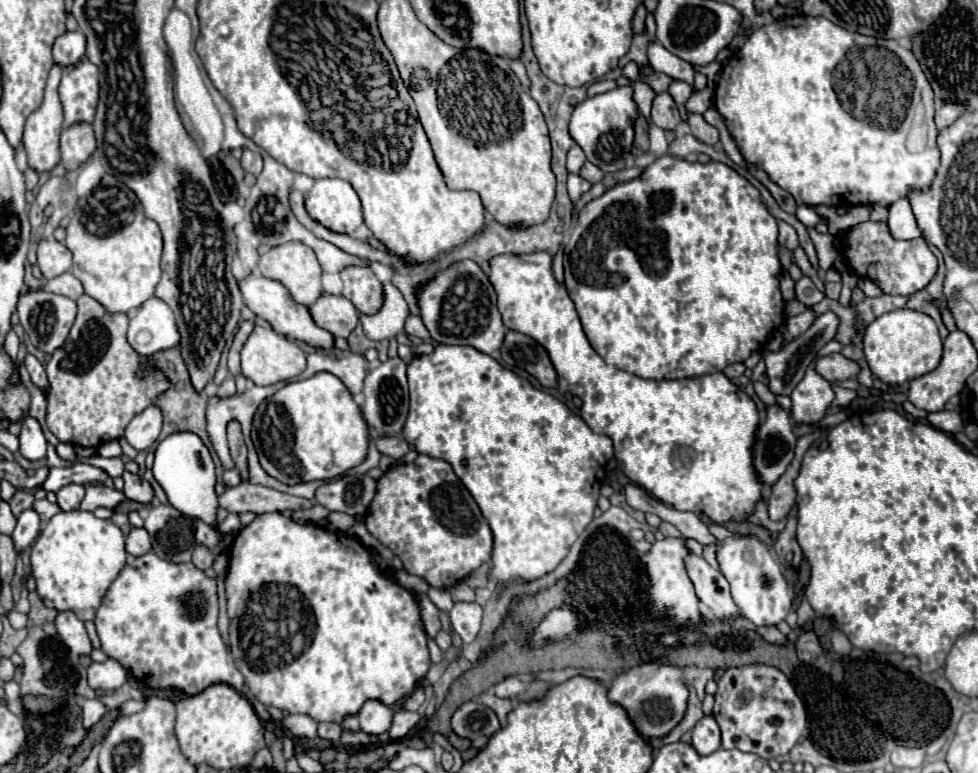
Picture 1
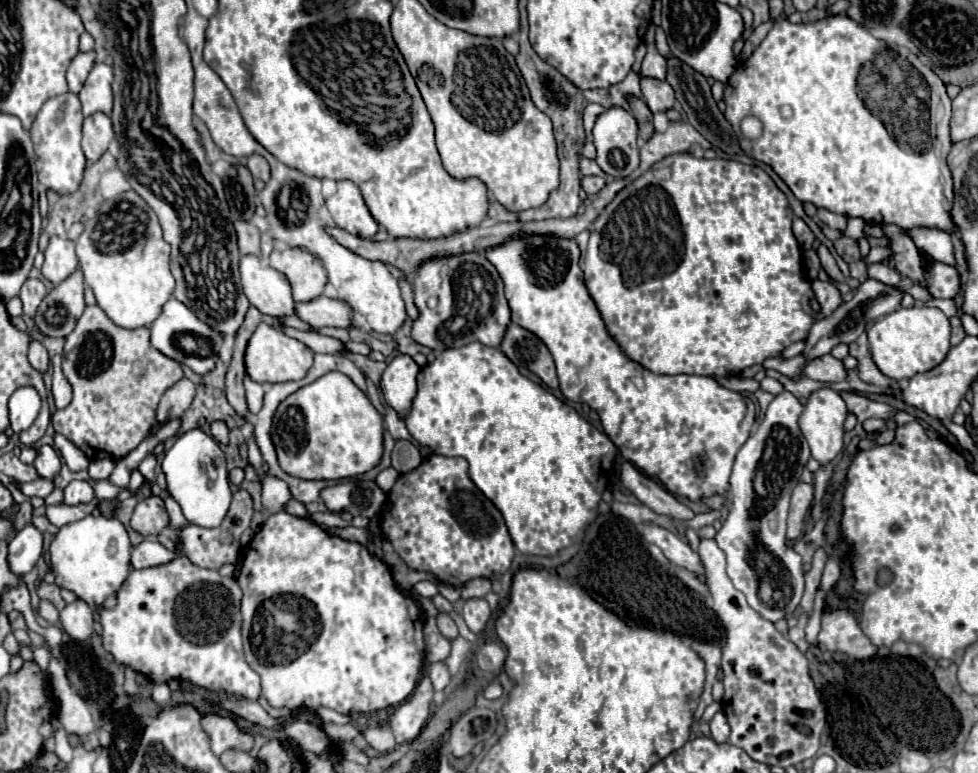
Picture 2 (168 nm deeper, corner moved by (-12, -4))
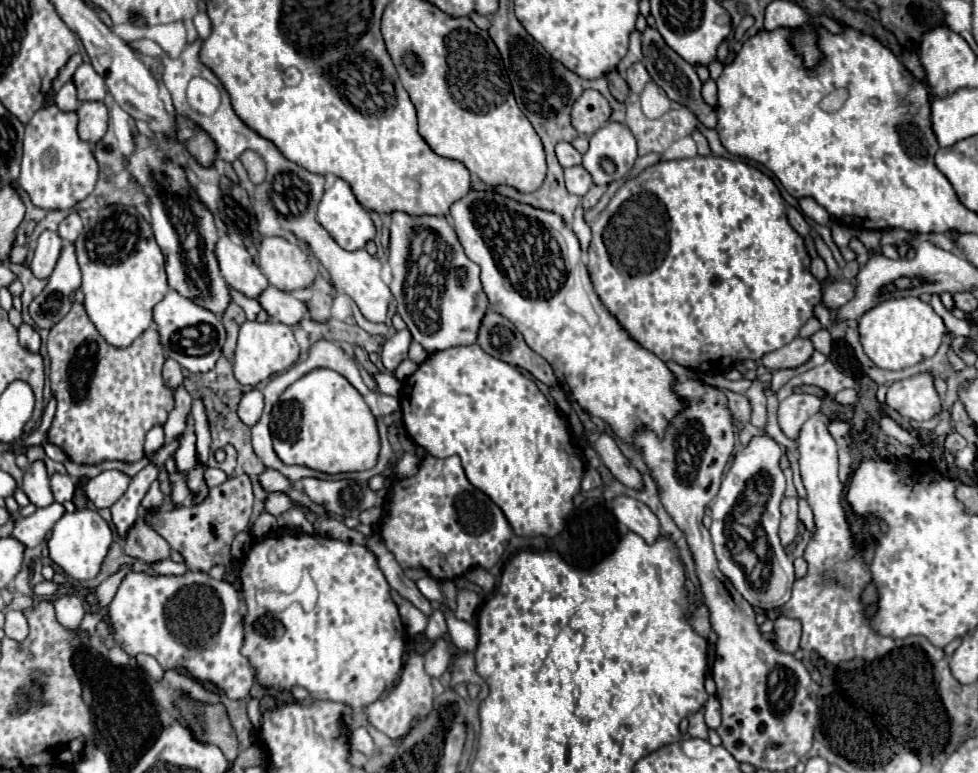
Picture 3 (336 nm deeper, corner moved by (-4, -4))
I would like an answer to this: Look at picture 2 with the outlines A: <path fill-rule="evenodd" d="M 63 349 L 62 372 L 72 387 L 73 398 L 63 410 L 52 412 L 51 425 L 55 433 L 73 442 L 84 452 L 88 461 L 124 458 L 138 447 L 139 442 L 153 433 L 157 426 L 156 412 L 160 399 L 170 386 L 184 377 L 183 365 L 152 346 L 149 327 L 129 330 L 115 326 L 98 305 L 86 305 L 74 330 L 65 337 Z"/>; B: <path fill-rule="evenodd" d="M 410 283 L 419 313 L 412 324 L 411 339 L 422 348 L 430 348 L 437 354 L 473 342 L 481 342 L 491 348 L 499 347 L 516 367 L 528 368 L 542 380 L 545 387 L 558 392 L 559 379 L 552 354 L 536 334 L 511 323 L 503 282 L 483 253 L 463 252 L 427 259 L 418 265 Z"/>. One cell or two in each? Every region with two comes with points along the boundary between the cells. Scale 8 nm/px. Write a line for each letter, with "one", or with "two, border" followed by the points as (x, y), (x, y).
A: one
B: two, border (511, 323), (505, 328), (498, 343), (499, 346)

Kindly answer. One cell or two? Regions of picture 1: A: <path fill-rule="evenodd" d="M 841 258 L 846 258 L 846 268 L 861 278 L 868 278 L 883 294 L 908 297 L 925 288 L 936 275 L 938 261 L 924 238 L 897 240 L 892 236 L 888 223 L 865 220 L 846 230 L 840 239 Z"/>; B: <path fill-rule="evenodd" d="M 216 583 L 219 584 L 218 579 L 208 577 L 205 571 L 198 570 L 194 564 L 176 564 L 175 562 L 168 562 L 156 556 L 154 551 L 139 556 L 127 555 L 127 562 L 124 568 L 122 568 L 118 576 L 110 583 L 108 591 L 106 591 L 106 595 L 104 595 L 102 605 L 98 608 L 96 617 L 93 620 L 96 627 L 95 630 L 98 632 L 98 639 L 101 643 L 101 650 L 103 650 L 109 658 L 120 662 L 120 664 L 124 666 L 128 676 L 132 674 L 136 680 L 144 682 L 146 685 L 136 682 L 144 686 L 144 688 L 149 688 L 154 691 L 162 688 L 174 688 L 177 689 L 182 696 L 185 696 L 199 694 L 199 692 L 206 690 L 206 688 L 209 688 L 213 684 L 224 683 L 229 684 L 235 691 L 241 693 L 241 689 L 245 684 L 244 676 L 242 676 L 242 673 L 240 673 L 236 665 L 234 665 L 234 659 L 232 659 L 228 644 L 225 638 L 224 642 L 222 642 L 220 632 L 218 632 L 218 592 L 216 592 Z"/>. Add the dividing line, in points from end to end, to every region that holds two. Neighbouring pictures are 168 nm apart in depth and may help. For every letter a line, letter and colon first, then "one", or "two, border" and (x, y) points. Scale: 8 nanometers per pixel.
A: one
B: one

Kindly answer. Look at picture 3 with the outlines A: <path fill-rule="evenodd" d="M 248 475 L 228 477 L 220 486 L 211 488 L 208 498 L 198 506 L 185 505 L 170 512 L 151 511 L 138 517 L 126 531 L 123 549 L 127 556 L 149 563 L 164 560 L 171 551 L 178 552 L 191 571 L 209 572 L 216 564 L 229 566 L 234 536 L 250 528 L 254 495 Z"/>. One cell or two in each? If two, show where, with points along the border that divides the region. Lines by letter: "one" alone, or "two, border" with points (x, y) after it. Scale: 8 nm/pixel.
A: two, border (148, 513), (149, 523), (165, 540), (171, 550)

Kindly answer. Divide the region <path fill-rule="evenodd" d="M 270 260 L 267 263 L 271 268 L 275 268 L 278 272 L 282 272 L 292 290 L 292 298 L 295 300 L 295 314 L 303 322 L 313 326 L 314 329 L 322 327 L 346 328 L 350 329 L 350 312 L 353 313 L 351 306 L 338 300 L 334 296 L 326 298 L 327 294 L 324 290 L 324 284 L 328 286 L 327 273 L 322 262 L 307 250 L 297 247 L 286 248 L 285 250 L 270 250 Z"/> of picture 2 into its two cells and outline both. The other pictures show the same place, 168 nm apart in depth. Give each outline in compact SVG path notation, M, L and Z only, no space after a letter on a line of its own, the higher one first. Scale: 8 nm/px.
M297 247L269 253L267 263L288 278L295 303L310 302L326 292L324 284L328 286L328 275L319 258Z
M327 294L314 298L310 302L295 303L295 314L303 322L313 326L314 329L322 327L346 328L350 329L350 312L353 313L351 306L338 300L334 296L326 298Z

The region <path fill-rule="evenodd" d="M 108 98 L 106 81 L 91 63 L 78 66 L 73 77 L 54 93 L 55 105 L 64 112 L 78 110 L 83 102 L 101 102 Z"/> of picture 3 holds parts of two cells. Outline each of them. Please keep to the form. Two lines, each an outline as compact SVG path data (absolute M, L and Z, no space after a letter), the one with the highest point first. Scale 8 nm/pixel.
M82 63L73 73L78 102L101 102L108 100L106 81L91 63Z
M74 79L68 80L61 88L54 93L55 105L58 105L59 110L64 112L75 111L80 107L81 102L78 102L76 86Z

